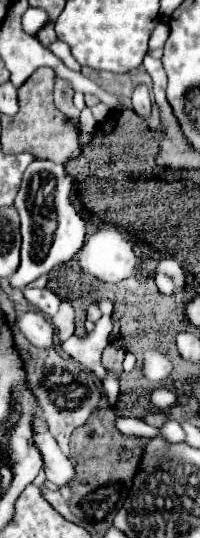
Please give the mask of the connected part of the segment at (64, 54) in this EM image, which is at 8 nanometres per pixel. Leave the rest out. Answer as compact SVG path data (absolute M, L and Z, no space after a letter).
M56 40L56 42L52 42L50 44L50 48L48 48L52 54L56 54L68 68L72 68L72 70L76 70L76 72L80 72L80 64L74 60L74 56L70 54L70 48L64 44L64 42L60 42L60 40Z

